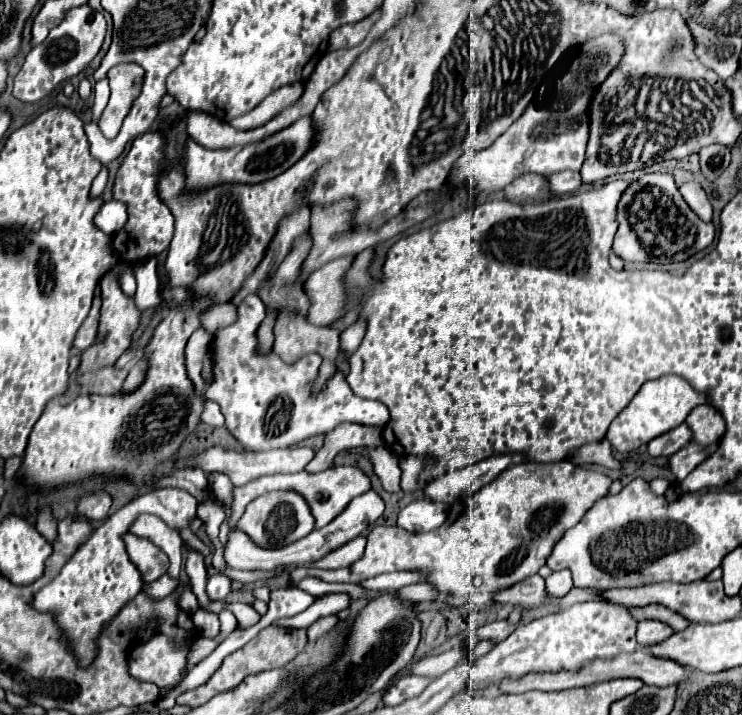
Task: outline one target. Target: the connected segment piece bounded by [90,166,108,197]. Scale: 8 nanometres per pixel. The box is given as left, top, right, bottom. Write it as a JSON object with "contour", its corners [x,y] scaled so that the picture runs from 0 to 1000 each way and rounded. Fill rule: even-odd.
{"contour":[[[137,232],[135,243],[132,243],[132,246],[127,249],[127,255],[124,255],[124,263],[121,263],[121,274],[132,274],[132,271],[140,266],[143,255],[146,255],[146,235],[143,235],[143,232]]]}

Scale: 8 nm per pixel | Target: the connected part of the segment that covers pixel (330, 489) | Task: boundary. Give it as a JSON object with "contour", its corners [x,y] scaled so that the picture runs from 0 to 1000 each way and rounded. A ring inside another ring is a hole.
{"contour":[[[447,652],[437,660],[429,660],[429,663],[415,663],[415,660],[402,660],[402,663],[369,663],[369,666],[356,666],[356,669],[348,669],[345,674],[334,674],[332,680],[326,683],[318,683],[315,685],[315,719],[313,719],[313,733],[318,733],[318,727],[326,722],[329,710],[342,699],[348,697],[350,691],[356,688],[367,688],[367,685],[399,685],[399,688],[407,688],[420,710],[420,719],[426,724],[426,738],[434,738],[439,736],[442,730],[447,730],[456,719],[464,716],[464,710],[474,702],[474,697],[491,691],[499,685],[499,671],[496,666],[485,657],[485,655],[477,655],[477,652]]]}

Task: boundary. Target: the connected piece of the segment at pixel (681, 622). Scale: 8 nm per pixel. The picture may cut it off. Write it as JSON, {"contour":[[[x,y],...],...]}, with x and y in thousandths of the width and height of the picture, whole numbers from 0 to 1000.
{"contour":[[[889,845],[846,848],[844,853],[846,853],[846,856],[849,856],[860,870],[863,870],[863,867],[889,867],[889,870],[906,876],[911,884],[914,884],[914,881],[922,881],[922,878],[930,873],[922,862],[916,862],[916,859],[900,853],[898,848],[889,848]]]}

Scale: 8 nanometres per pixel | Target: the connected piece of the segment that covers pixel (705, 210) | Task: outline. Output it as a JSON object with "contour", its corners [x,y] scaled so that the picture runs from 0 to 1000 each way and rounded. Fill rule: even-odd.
{"contour":[[[925,255],[925,257],[919,257],[916,260],[916,271],[927,283],[927,288],[941,299],[943,308],[949,308],[949,310],[960,308],[960,285],[957,285],[951,269],[946,266],[946,260],[941,255]]]}

